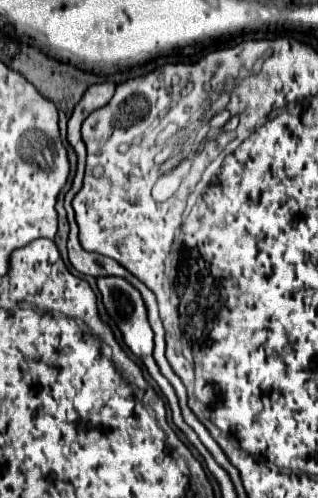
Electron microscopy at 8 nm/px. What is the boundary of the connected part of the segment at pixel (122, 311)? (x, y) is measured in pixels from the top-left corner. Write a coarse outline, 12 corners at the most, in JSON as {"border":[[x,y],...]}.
{"border":[[99,277],[109,317],[145,363],[173,411],[175,425],[215,461],[183,421],[171,383],[153,359],[153,329],[141,293],[123,277]]}

